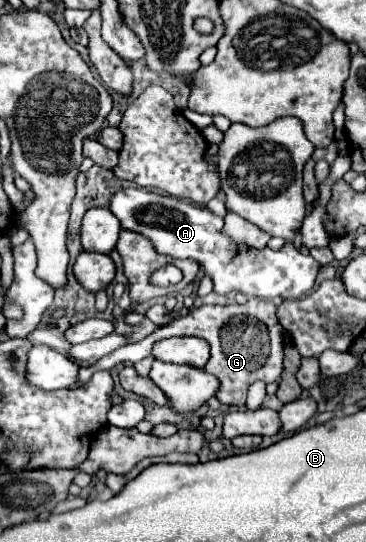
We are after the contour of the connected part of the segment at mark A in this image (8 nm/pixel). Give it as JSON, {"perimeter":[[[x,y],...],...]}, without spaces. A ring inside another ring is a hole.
{"perimeter":[[[122,188],[112,194],[110,212],[118,218],[124,230],[148,238],[156,254],[196,260],[204,268],[206,276],[212,278],[214,292],[220,296],[242,292],[248,298],[258,296],[266,300],[300,298],[314,286],[320,270],[320,264],[312,256],[300,254],[292,242],[286,242],[280,250],[272,250],[268,246],[256,250],[248,244],[230,240],[222,234],[224,218],[216,216],[206,206],[196,206],[168,194],[158,194],[144,188]]]}

